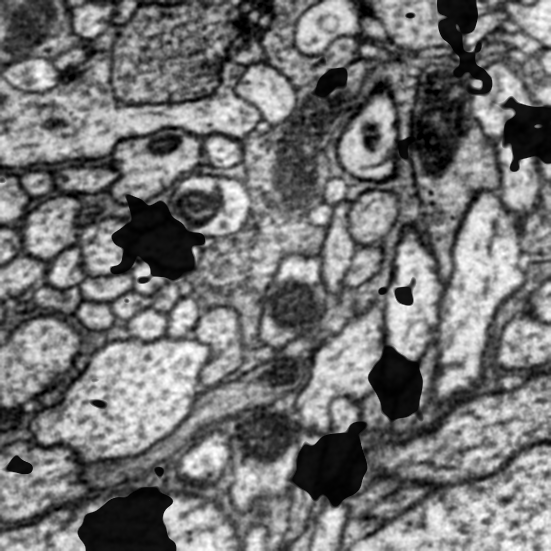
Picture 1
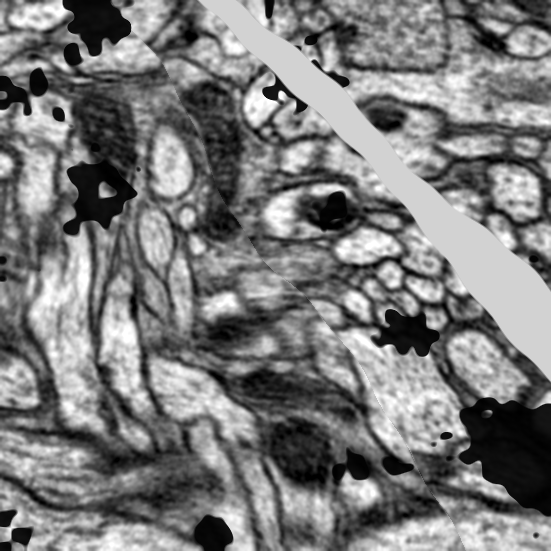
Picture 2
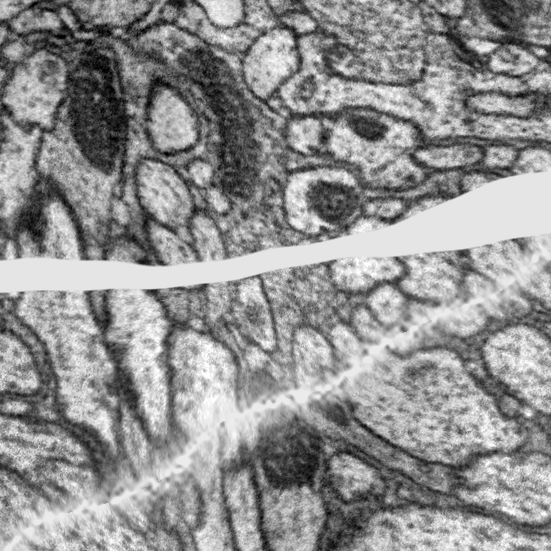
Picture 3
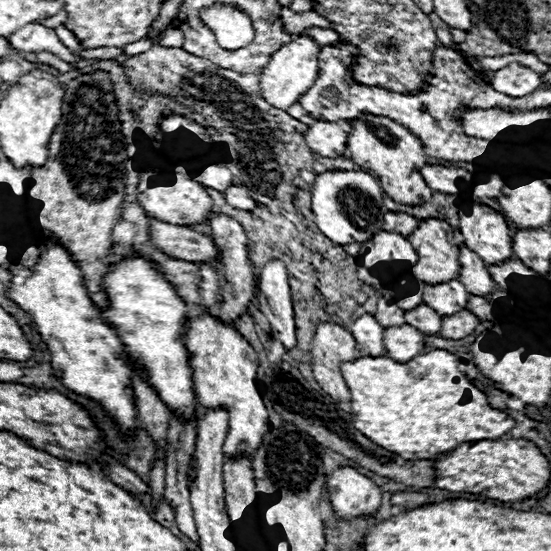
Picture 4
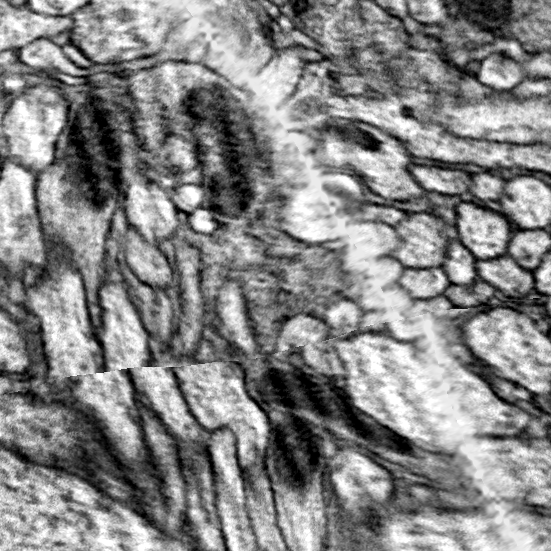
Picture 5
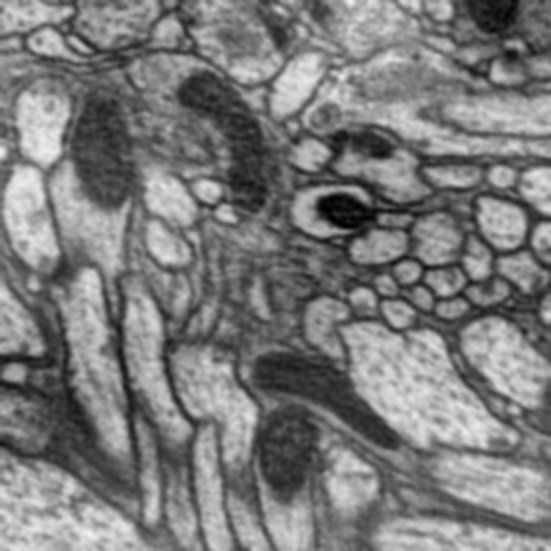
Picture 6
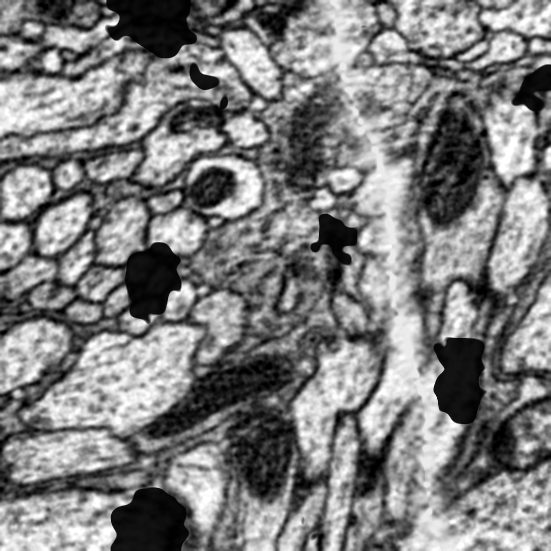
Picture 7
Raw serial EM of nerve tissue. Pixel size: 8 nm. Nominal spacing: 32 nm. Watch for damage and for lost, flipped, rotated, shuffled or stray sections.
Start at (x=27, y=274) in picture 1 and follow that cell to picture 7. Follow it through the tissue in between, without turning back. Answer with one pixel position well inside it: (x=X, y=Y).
(x=28, y=272)

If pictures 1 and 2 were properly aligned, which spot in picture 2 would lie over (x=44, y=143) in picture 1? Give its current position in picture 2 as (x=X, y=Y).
(x=520, y=108)

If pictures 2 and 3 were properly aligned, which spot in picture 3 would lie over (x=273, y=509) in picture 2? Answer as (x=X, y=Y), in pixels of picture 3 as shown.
(x=255, y=519)

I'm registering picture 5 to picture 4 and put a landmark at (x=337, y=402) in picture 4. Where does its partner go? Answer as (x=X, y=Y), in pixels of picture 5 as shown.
(x=333, y=380)

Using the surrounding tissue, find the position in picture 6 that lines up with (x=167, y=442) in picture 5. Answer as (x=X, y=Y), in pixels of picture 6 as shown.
(x=150, y=431)

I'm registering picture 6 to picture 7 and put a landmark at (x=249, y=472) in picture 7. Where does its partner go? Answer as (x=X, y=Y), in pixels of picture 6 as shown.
(x=301, y=480)

